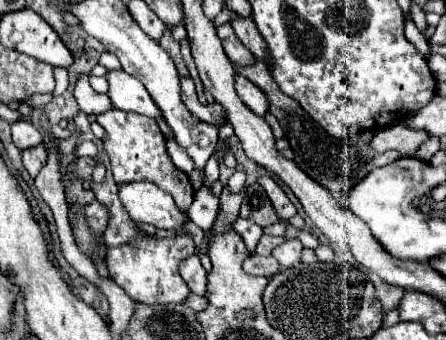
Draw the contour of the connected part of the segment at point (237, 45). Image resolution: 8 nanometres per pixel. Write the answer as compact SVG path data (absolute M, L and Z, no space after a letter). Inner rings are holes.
M227 22L227 24L221 24L217 28L217 36L221 38L223 42L223 50L227 54L227 58L231 62L235 62L237 66L249 66L253 60L253 54L249 54L249 50L243 46L243 42L237 38L233 26Z

